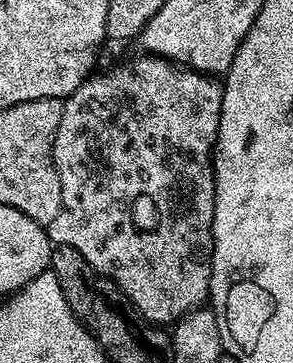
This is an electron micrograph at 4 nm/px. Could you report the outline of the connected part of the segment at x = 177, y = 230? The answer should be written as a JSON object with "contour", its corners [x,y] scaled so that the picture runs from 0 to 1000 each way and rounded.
{"contour":[[[488,152],[451,157],[358,201],[331,198],[218,278],[212,339],[198,339],[198,361],[184,372],[184,416],[177,446],[191,455],[198,493],[212,515],[212,559],[198,592],[164,623],[164,656],[181,678],[222,675],[253,680],[266,702],[294,713],[304,744],[372,763],[392,793],[427,821],[451,826],[451,840],[478,851],[478,862],[505,884],[532,895],[573,895],[631,873],[659,851],[679,851],[713,826],[724,791],[724,606],[730,603],[730,559],[737,556],[737,493],[724,471],[724,435],[737,408],[737,375],[751,347],[751,309],[765,248],[734,209],[672,201],[638,185],[618,185],[567,157]]]}

